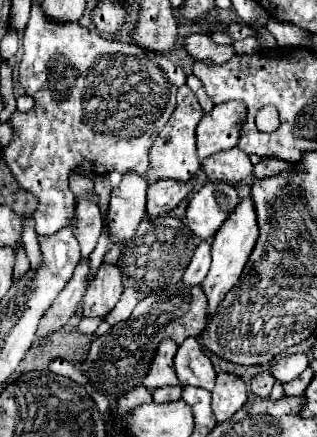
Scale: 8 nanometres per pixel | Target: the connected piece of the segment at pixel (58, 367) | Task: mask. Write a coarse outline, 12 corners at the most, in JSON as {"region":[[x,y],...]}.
{"region":[[57,358],[49,364],[49,370],[61,376],[75,378],[85,384],[85,378],[77,374],[77,366]]}

